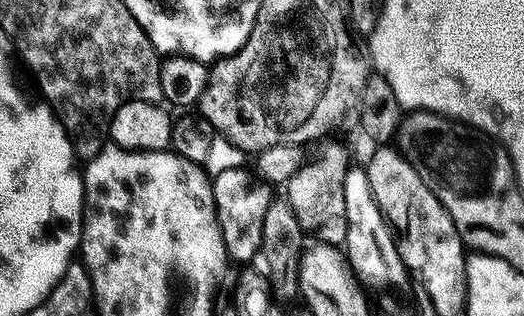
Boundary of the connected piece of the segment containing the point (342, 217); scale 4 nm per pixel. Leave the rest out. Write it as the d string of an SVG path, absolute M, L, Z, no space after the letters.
M329 143L320 153L319 159L312 164L304 164L303 168L293 173L293 177L285 184L285 198L297 221L308 236L316 235L313 237L320 243L343 245L348 242L346 239L349 239L349 228L343 188L348 166L346 149L339 143Z

